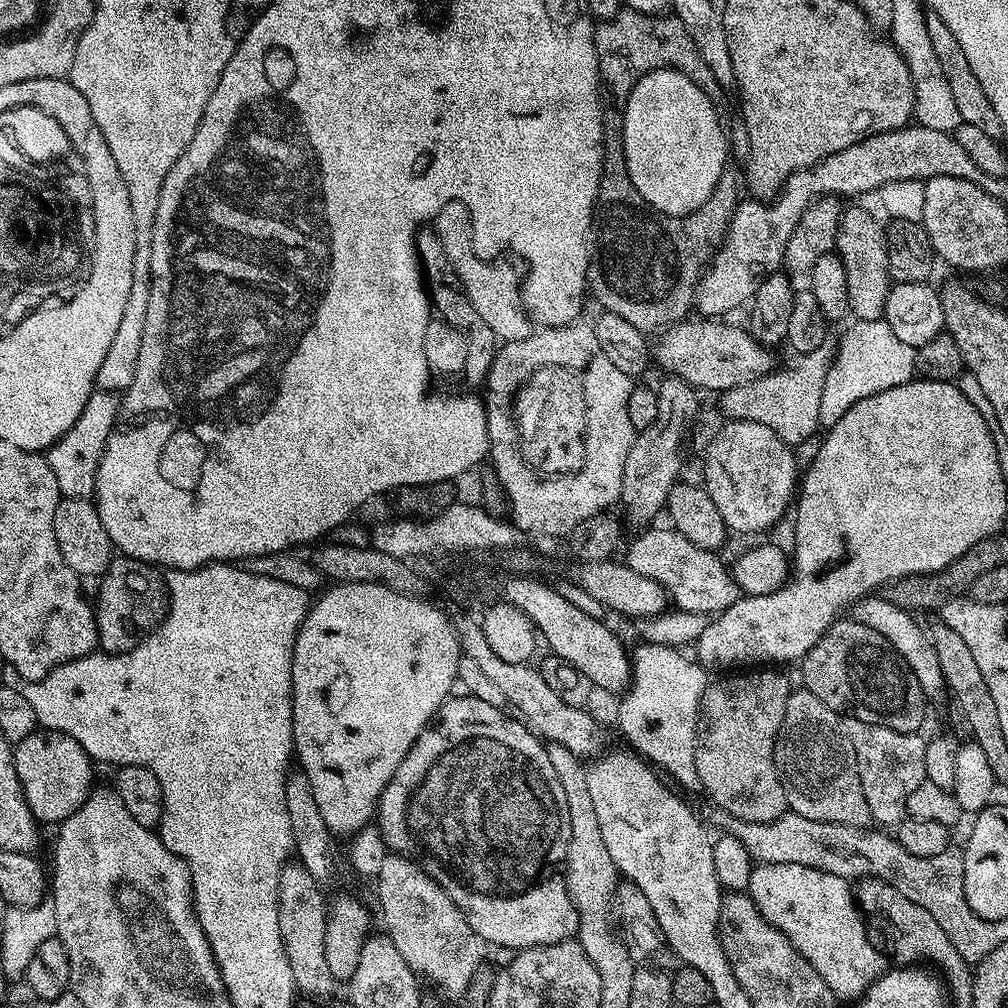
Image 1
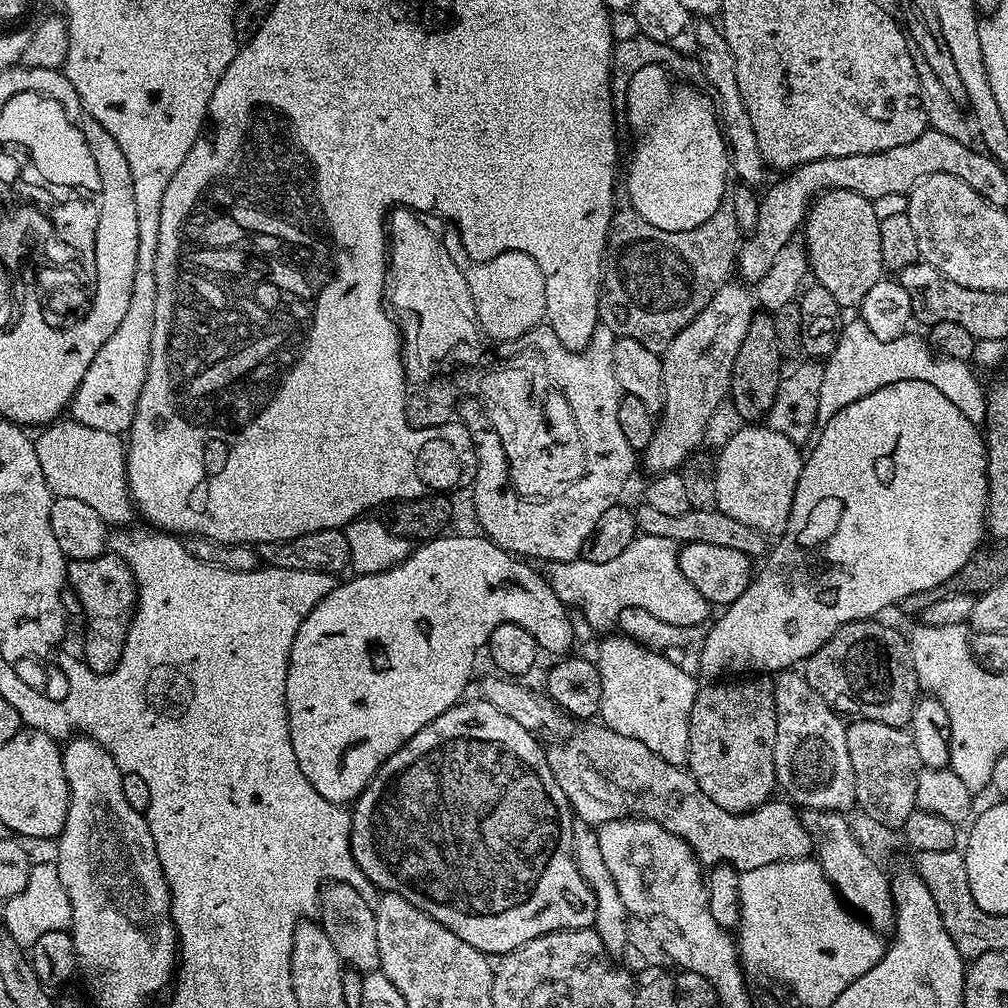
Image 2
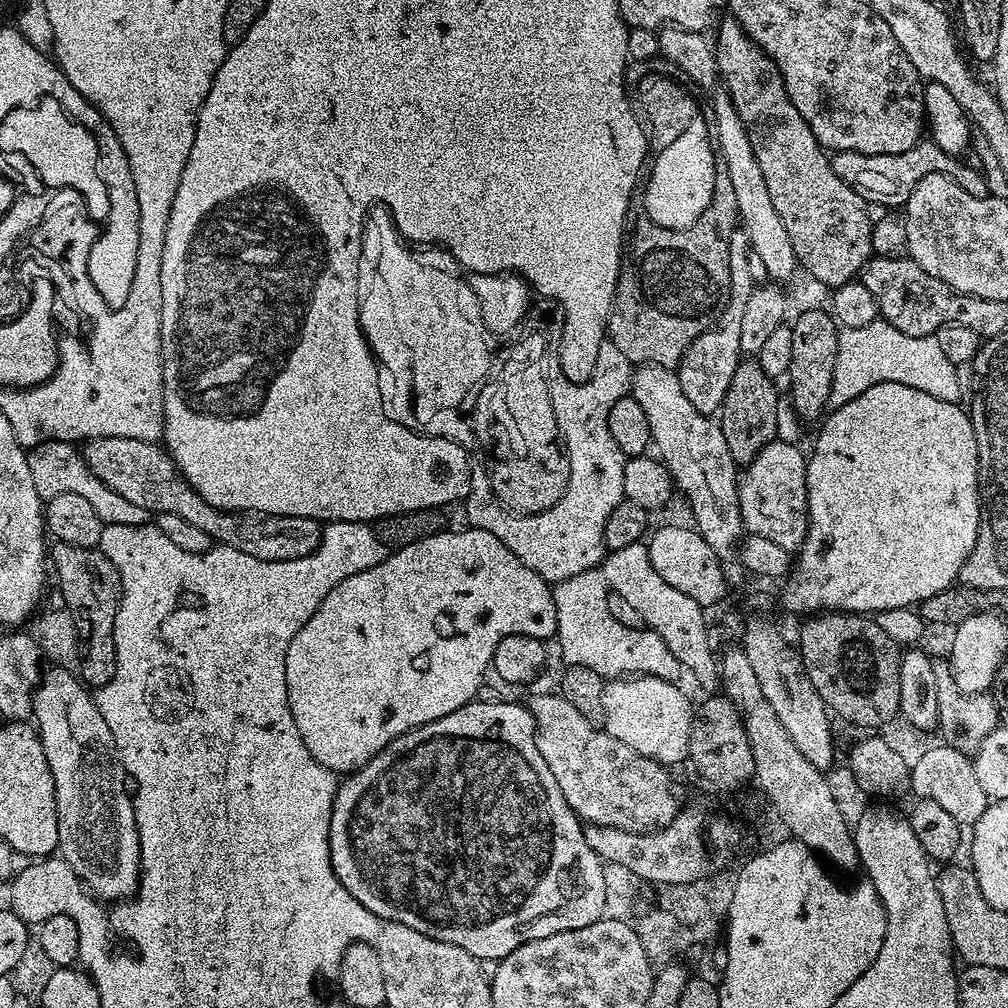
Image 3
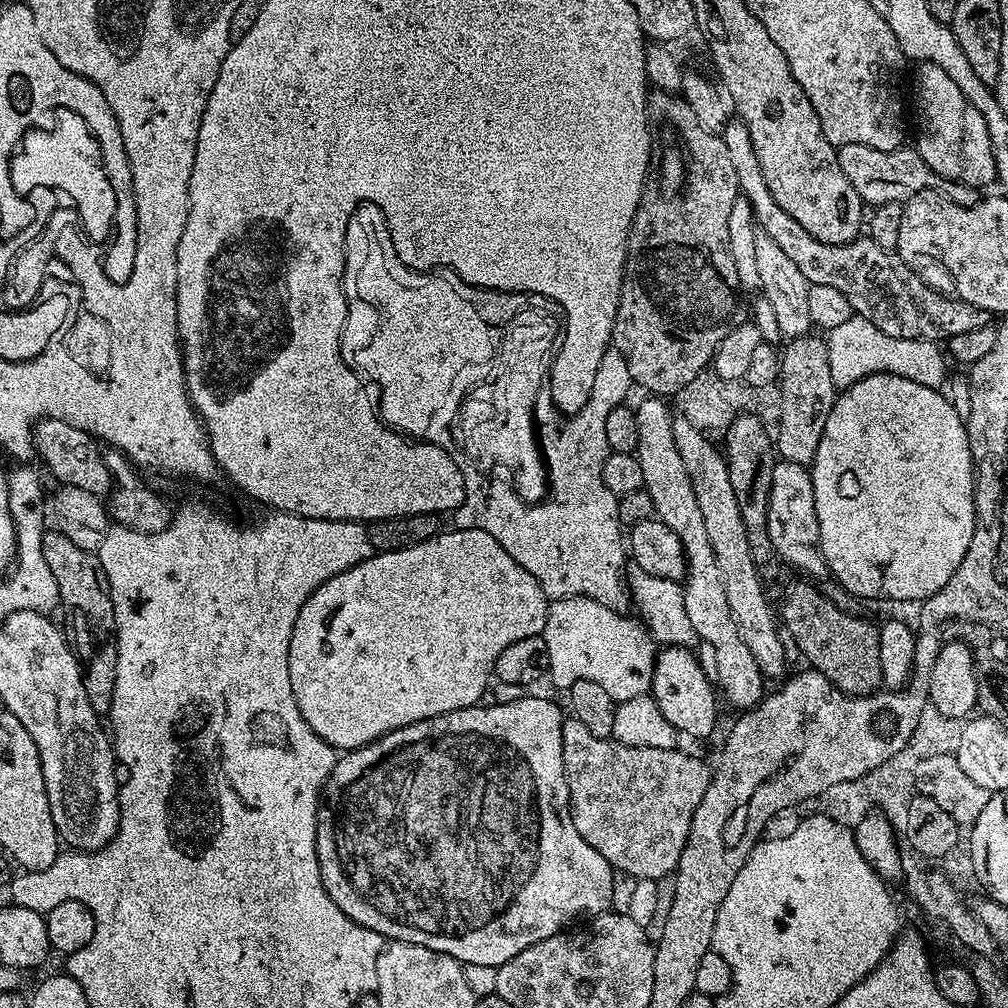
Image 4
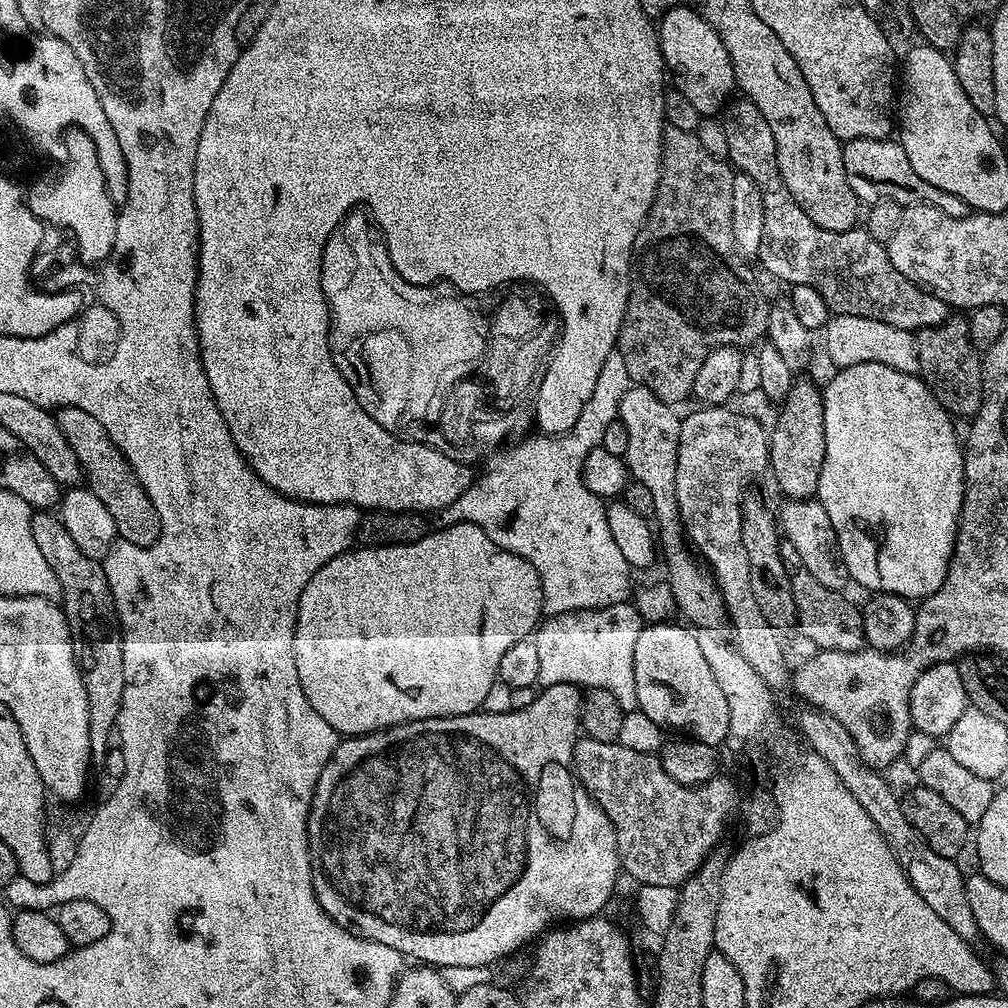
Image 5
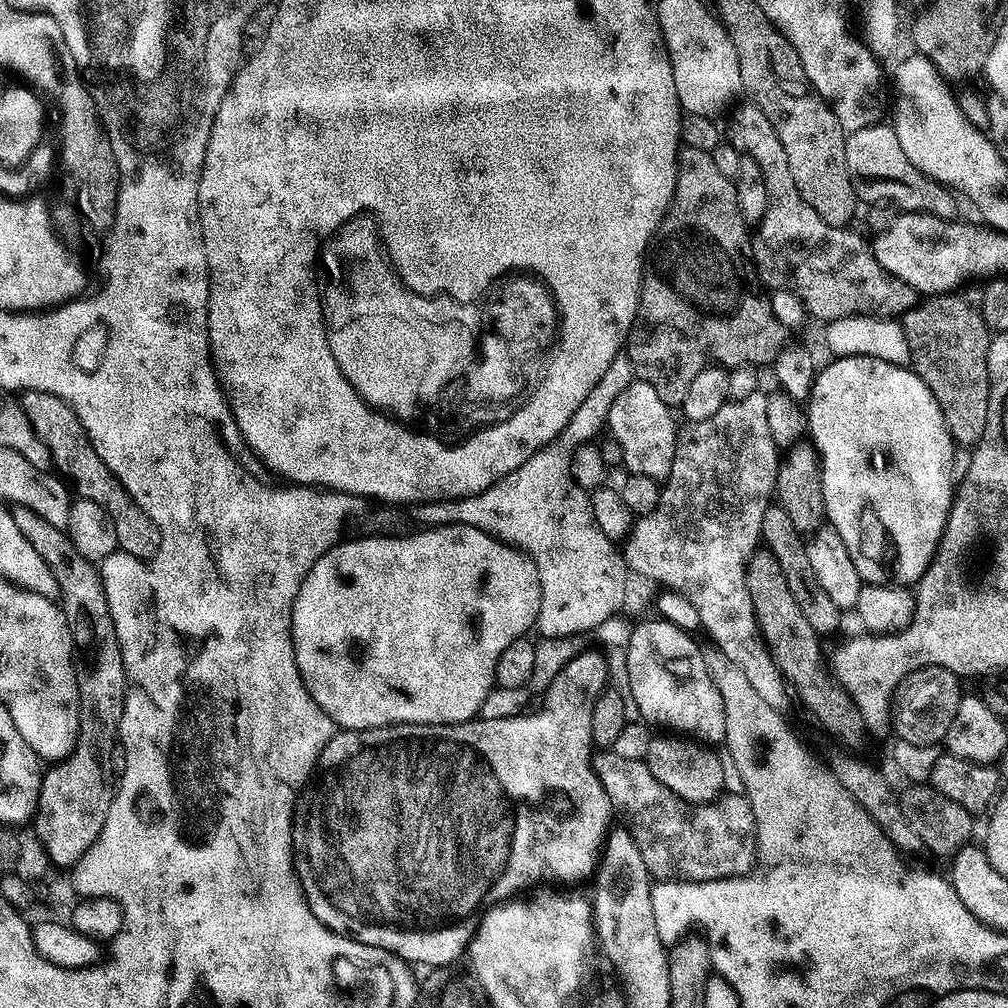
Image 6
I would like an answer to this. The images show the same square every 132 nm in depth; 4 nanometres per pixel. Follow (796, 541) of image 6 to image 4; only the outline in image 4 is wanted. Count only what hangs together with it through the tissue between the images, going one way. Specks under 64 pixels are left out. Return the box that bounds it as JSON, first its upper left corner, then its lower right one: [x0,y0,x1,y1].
[778,578,882,696]

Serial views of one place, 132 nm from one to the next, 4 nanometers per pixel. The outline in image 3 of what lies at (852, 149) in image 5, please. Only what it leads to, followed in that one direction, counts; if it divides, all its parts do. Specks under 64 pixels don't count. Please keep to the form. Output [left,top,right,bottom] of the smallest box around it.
[831,142,987,206]

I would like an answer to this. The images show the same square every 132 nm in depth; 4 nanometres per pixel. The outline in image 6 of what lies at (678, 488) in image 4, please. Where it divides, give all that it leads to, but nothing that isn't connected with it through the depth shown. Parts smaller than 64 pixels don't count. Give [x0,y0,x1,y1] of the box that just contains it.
[607,378,678,482]

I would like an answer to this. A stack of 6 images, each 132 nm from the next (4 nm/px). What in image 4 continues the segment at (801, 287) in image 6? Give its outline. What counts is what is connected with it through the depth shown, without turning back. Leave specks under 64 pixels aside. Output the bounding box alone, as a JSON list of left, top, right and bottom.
[722,118,993,342]

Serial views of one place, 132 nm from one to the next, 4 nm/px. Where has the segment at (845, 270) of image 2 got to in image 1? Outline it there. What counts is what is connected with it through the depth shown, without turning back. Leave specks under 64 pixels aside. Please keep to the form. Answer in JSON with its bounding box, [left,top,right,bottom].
[835,207,890,320]

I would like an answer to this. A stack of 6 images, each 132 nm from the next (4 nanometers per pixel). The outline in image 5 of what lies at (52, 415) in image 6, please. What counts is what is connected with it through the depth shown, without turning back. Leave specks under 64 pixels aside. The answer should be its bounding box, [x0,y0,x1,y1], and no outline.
[55,408,161,548]

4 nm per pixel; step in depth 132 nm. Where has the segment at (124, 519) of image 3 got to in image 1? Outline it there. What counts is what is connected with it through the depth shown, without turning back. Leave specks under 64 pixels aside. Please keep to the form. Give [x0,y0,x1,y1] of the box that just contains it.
[45,389,121,497]

